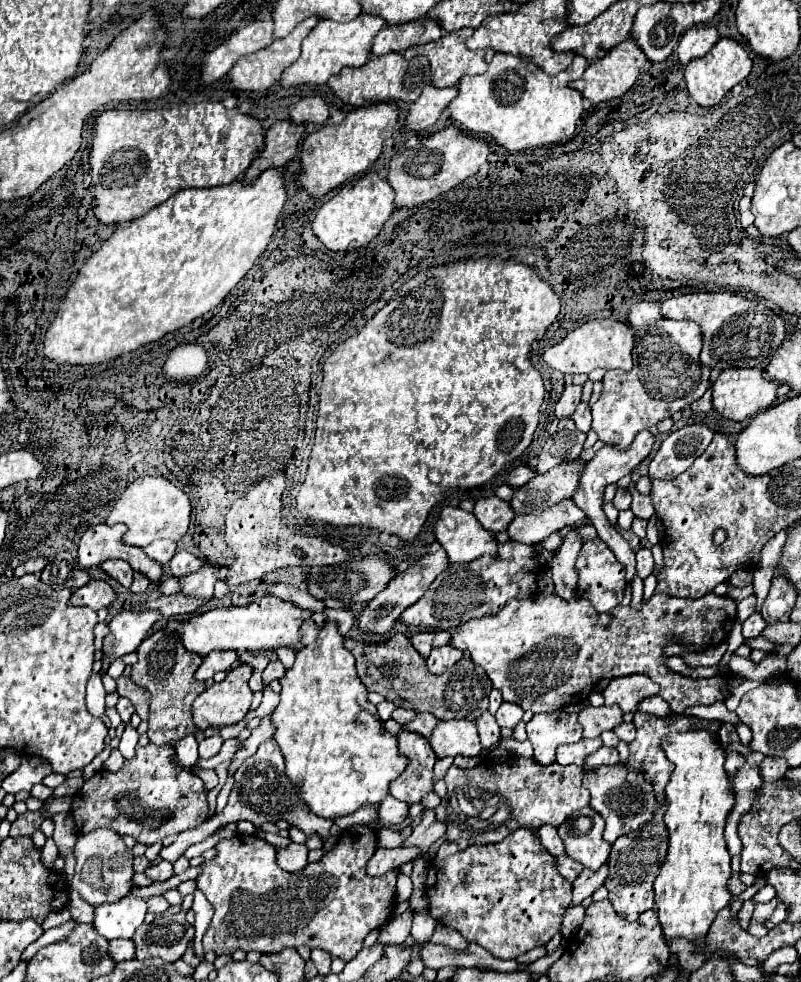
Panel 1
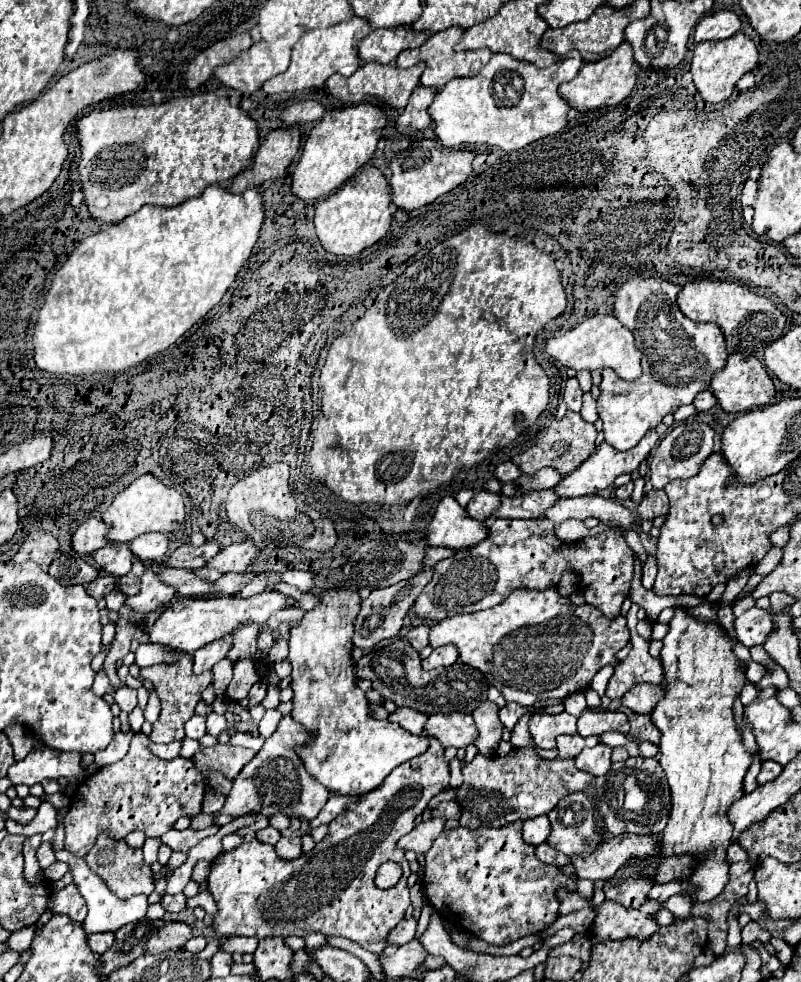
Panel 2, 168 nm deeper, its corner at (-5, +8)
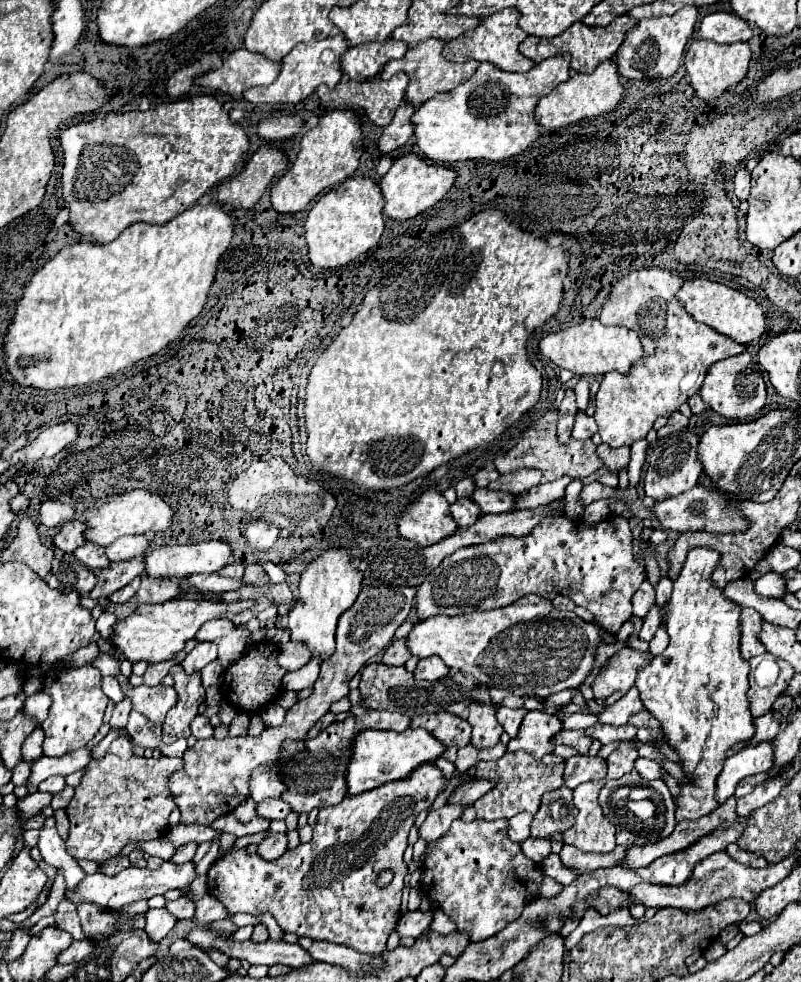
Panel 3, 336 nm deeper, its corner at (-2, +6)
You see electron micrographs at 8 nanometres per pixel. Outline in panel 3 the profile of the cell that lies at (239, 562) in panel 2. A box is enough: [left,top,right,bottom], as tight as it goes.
[245,520,279,552]

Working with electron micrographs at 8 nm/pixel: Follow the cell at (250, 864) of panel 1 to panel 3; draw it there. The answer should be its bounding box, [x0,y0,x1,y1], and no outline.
[207,764,445,954]

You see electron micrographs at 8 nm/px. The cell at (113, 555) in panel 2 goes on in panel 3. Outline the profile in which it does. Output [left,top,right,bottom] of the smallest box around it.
[73,542,109,570]

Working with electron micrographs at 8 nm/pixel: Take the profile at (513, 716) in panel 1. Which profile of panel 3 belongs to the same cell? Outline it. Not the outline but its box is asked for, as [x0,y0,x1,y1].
[497,708,527,738]

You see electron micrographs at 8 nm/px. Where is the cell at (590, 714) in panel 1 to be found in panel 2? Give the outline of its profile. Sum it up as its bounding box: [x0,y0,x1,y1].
[578,708,628,736]

